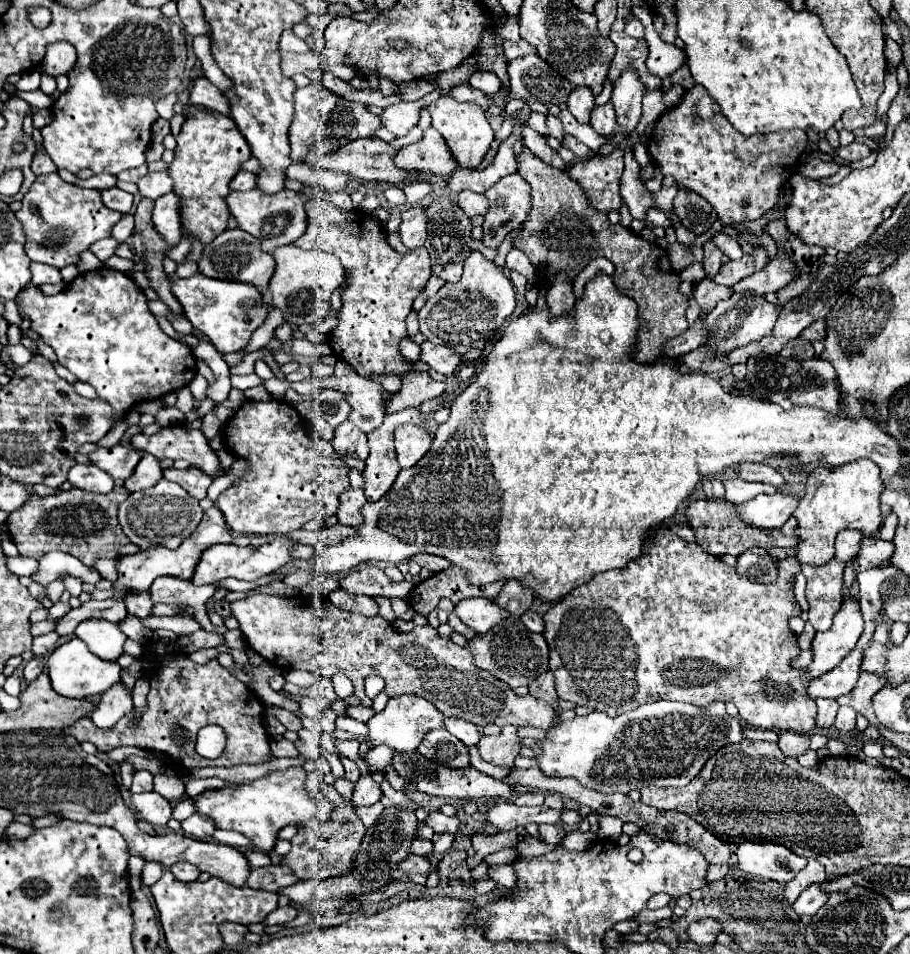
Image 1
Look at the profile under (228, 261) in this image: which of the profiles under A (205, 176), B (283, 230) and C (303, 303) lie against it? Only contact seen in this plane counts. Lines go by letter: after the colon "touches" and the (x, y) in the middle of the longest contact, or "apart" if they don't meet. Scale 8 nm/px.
A: touches (216, 236)
B: touches (253, 236)
C: touches (272, 272)

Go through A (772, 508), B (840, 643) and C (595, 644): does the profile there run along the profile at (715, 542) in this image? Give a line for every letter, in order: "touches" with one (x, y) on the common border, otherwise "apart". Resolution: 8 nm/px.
A: touches (755, 525)
B: apart
C: touches (704, 549)

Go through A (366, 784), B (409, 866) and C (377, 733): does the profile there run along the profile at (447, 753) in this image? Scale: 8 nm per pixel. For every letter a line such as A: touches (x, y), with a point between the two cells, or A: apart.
A: apart
B: apart
C: touches (426, 734)

